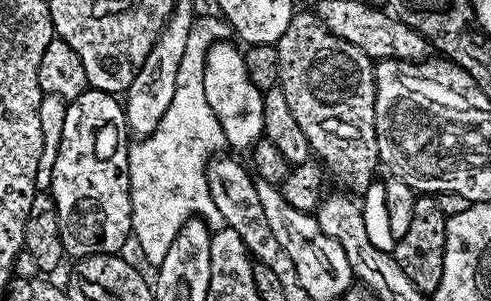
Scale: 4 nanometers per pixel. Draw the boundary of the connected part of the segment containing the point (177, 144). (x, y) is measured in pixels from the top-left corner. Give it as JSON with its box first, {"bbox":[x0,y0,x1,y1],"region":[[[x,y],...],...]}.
{"bbox":[129,17,230,267],"region":[[[197,17],[194,20],[191,35],[187,35],[183,60],[179,62],[179,75],[175,78],[175,95],[171,98],[171,107],[167,107],[167,115],[159,119],[155,131],[140,138],[129,150],[132,236],[151,267],[163,263],[171,243],[175,242],[175,237],[188,220],[204,218],[210,227],[222,224],[219,207],[215,207],[209,194],[205,169],[214,154],[226,148],[227,142],[223,127],[211,109],[211,103],[207,103],[203,75],[207,51],[217,41],[226,40],[230,33],[230,26],[221,17]]]}

